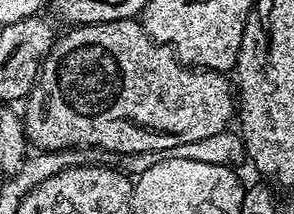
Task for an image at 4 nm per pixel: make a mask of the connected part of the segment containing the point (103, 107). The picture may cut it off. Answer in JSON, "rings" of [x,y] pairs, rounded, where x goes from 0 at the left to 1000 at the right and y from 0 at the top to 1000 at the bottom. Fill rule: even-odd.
{"rings":[[[466,89],[446,93],[391,93],[388,103],[367,107],[333,107],[333,112],[293,112],[269,117],[248,126],[231,140],[231,159],[218,164],[218,154],[194,182],[187,206],[180,206],[173,238],[163,243],[160,262],[150,271],[146,308],[136,318],[133,364],[122,374],[119,402],[109,407],[105,425],[85,453],[82,495],[88,505],[75,514],[75,556],[82,565],[82,631],[92,668],[126,706],[153,706],[153,710],[201,710],[201,706],[235,706],[248,701],[245,692],[327,692],[340,687],[354,701],[381,701],[391,724],[398,720],[429,720],[429,715],[476,715],[476,710],[503,710],[503,706],[531,706],[531,701],[565,701],[565,692],[582,692],[588,682],[605,682],[605,673],[633,673],[639,664],[667,664],[667,654],[687,654],[687,645],[704,645],[704,636],[721,636],[724,626],[741,626],[752,612],[772,603],[786,575],[782,561],[796,551],[803,523],[803,458],[796,444],[796,421],[789,421],[772,383],[779,374],[759,341],[714,332],[707,322],[646,322],[636,304],[616,299],[612,285],[599,266],[599,248],[575,224],[571,210],[541,210],[527,187],[507,178],[497,159],[486,117]]]}

